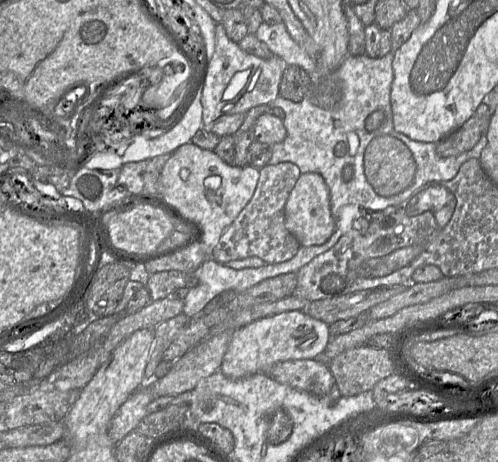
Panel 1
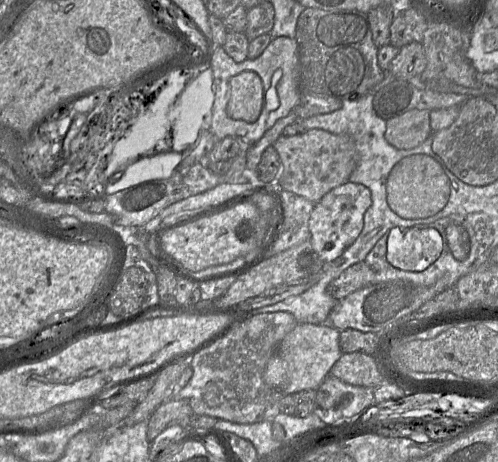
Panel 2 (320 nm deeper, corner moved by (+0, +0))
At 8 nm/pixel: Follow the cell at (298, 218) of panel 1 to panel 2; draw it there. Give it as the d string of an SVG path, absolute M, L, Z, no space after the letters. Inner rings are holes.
M346 182L328 192L314 204L310 219L310 242L324 262L337 259L360 235L364 214L372 204L370 190L364 185Z

